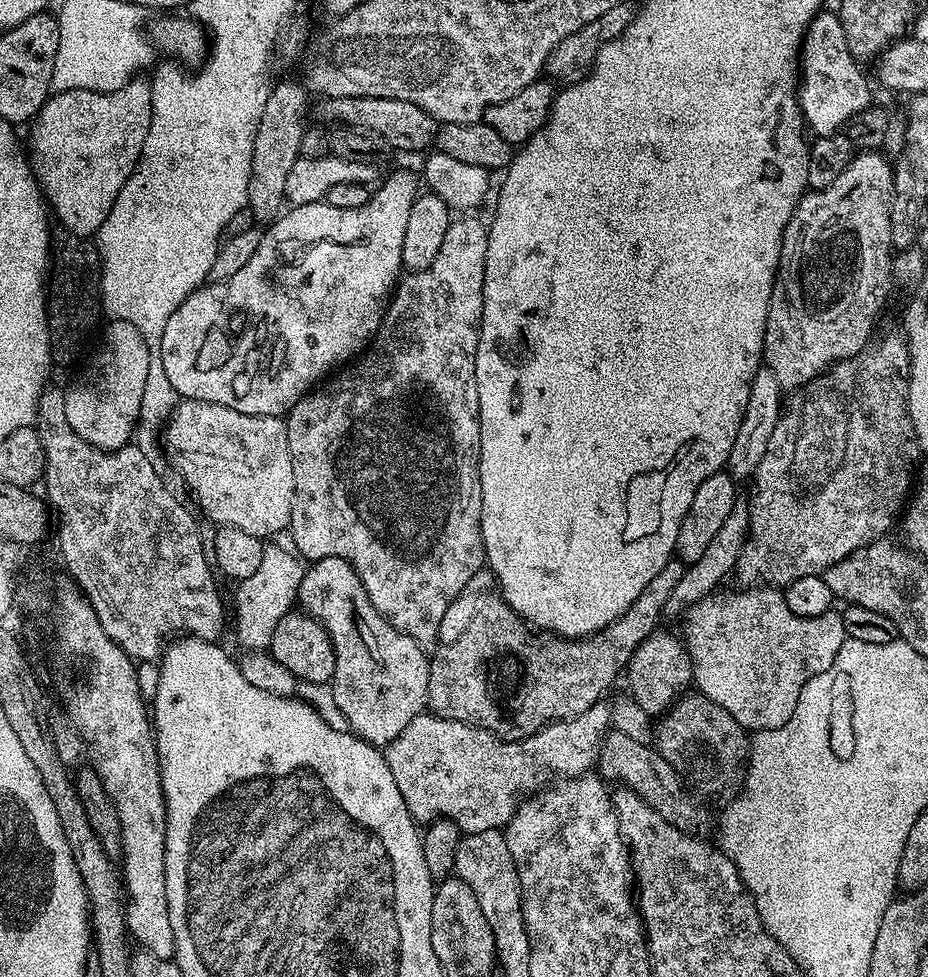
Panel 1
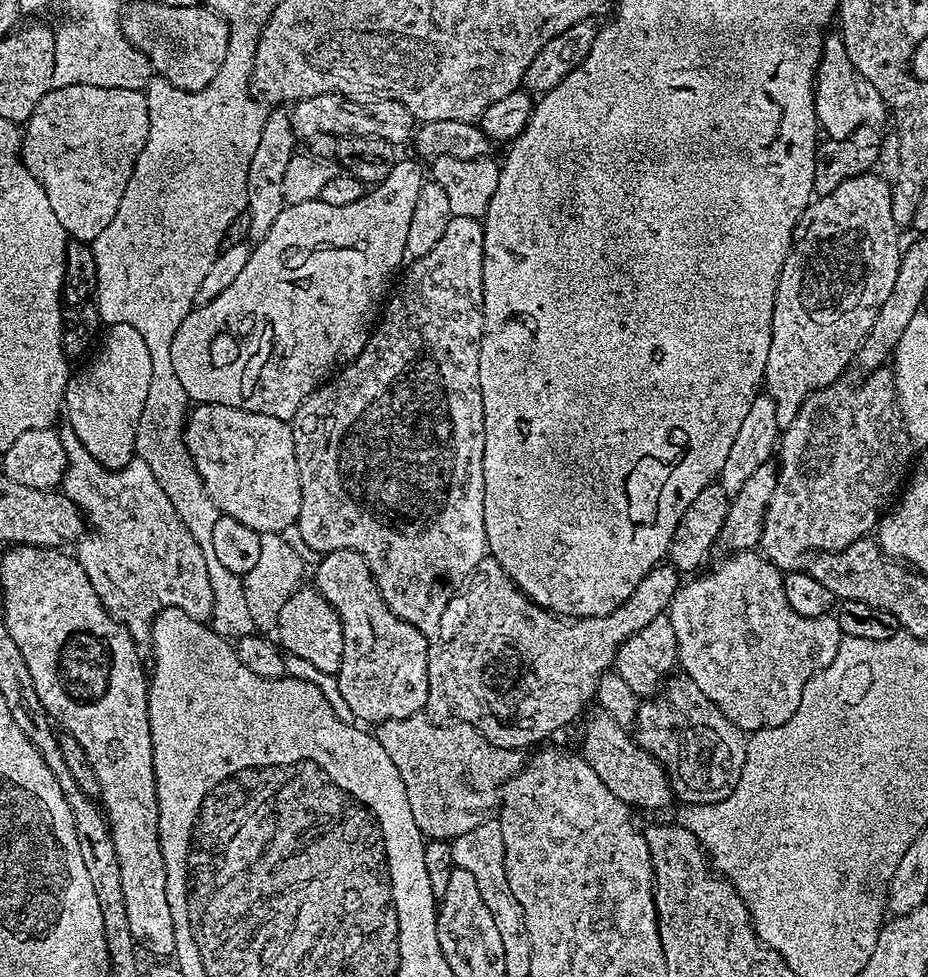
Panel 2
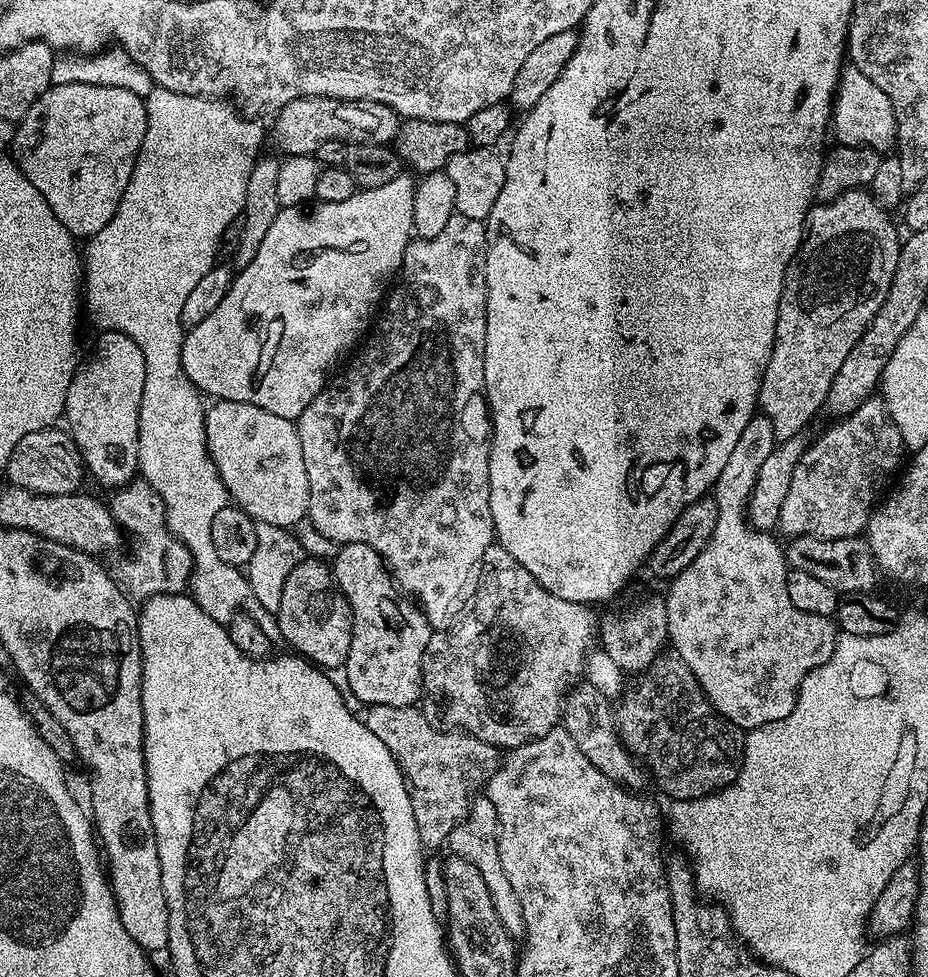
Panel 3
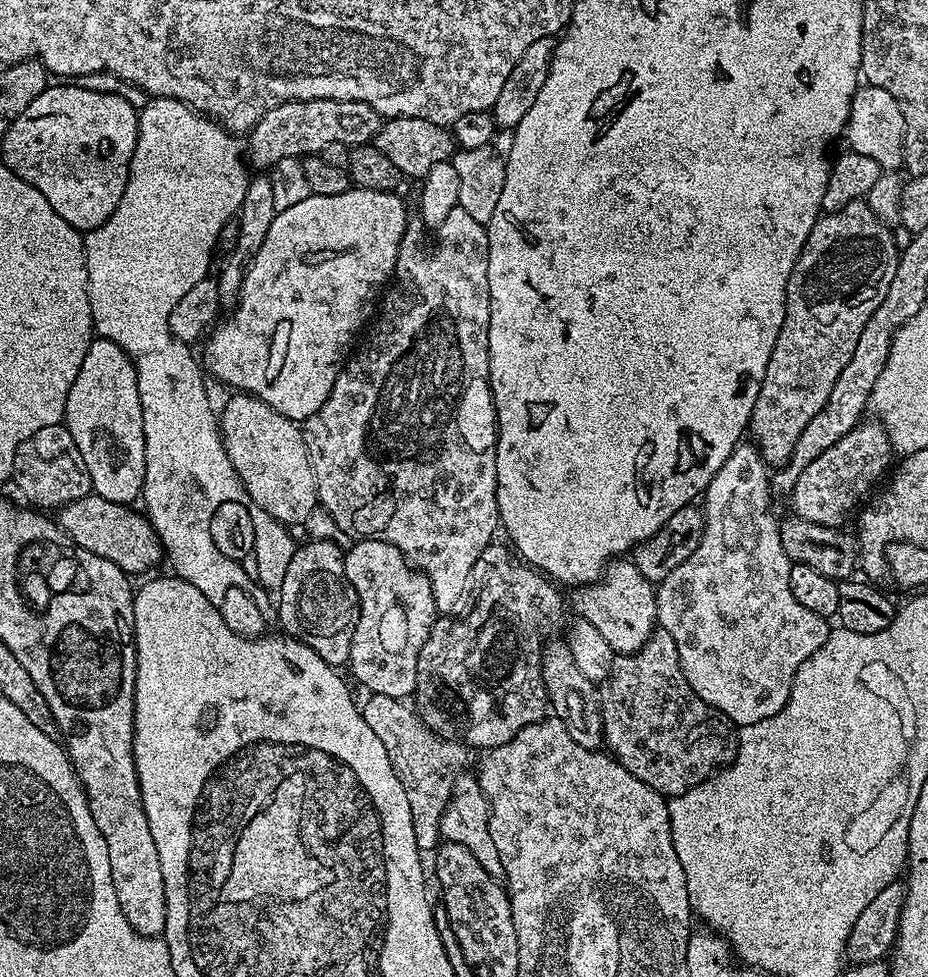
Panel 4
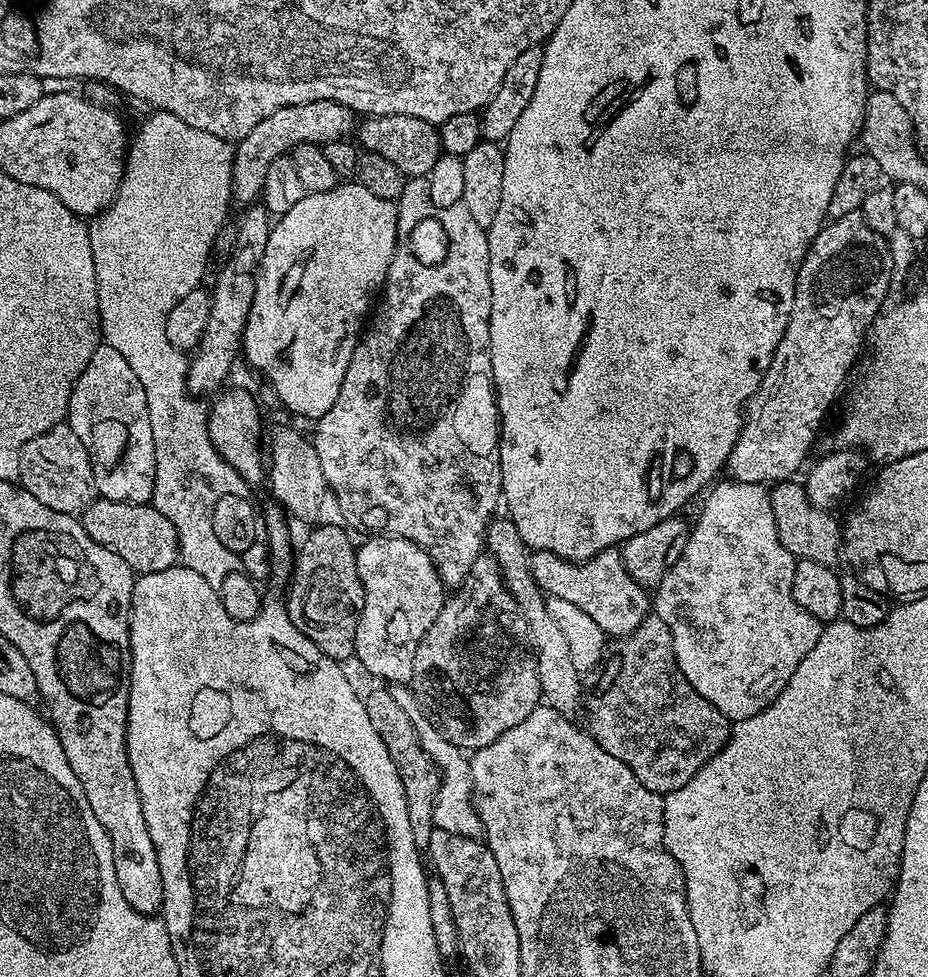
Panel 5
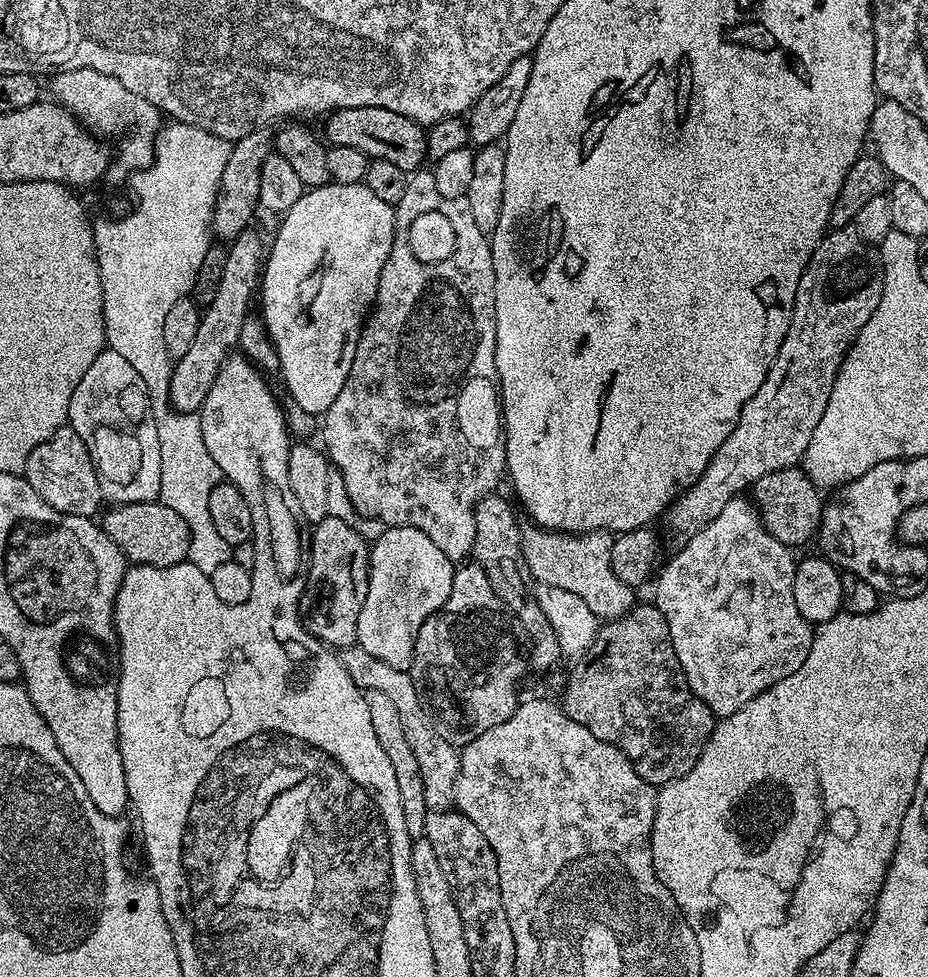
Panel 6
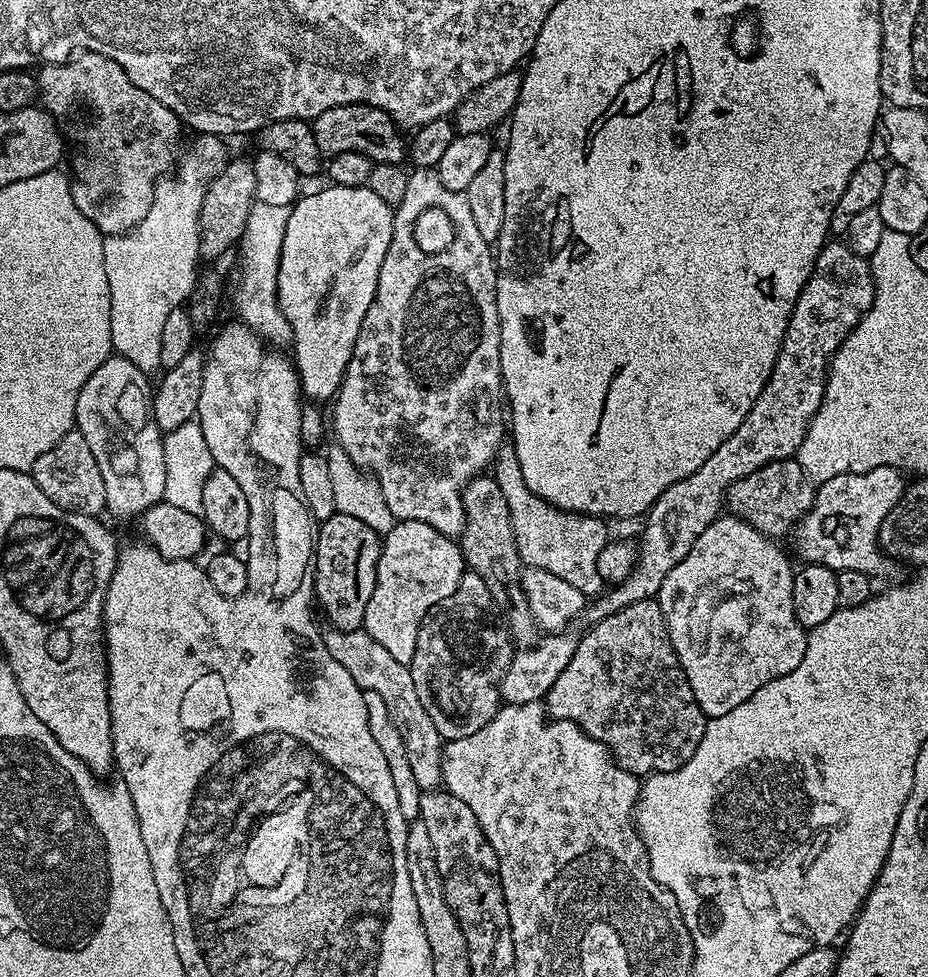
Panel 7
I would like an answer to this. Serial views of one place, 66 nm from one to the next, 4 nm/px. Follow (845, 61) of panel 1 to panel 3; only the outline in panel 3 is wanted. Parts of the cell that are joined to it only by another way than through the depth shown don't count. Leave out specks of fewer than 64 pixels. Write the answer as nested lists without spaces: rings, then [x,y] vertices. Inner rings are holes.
[[[848,66],[841,71],[840,83],[834,93],[834,107],[830,117],[830,128],[836,132],[836,140],[841,144],[858,146],[859,148],[872,148],[881,154],[893,151],[896,143],[896,119],[894,106],[886,94],[882,94],[879,86],[874,86],[862,70]]]

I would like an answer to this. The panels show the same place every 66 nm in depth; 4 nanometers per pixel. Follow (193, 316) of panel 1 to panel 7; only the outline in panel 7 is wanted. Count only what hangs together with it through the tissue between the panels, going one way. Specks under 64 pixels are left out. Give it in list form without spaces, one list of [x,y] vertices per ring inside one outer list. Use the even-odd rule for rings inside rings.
[[[327,186],[321,192],[301,195],[291,205],[289,222],[282,240],[280,266],[277,272],[277,298],[283,319],[292,327],[294,363],[300,373],[300,386],[305,397],[331,401],[344,381],[344,371],[354,354],[362,318],[374,302],[378,290],[378,274],[386,250],[390,250],[394,209],[374,190]]]

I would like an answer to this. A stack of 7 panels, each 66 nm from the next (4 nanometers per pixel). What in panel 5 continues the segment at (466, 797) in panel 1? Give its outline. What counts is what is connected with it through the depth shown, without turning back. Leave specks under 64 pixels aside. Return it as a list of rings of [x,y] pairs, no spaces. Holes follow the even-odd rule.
[[[384,686],[372,688],[363,697],[366,714],[370,714],[370,722],[374,730],[378,730],[378,738],[386,742],[386,750],[390,750],[390,758],[394,758],[394,766],[402,778],[402,790],[406,794],[406,815],[410,817],[410,834],[414,834],[416,847],[427,849],[432,833],[432,804],[436,800],[436,792],[440,789],[440,772],[436,764],[422,750],[416,737],[410,718],[406,718],[406,710],[394,702],[391,691]]]

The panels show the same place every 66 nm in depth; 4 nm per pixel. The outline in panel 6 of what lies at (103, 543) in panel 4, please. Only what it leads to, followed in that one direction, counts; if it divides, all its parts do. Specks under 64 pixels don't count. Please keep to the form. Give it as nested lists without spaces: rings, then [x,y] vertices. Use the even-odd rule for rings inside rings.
[[[147,500],[137,504],[118,504],[109,509],[108,513],[103,513],[104,532],[123,550],[125,557],[132,564],[149,564],[165,568],[187,561],[192,541],[190,526],[186,526],[185,520],[175,510],[170,510],[170,506],[156,500]]]

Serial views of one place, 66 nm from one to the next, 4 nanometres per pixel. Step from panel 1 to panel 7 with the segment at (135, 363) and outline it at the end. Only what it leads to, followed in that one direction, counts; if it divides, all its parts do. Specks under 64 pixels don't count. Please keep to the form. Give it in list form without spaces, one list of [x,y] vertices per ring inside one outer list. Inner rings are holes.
[[[111,355],[106,362],[102,362],[102,366],[98,366],[98,370],[94,370],[94,374],[90,374],[90,378],[86,378],[86,386],[82,386],[82,394],[78,394],[78,406],[76,407],[76,428],[82,434],[82,438],[86,438],[86,443],[90,446],[90,451],[94,453],[94,459],[98,461],[98,470],[102,470],[102,482],[106,482],[106,502],[108,503],[107,511],[113,512],[116,516],[133,516],[139,518],[143,516],[144,511],[150,506],[161,503],[164,499],[164,491],[166,490],[166,466],[164,465],[164,441],[160,428],[156,425],[152,418],[152,397],[150,384],[148,388],[149,377],[142,370],[138,370],[138,366],[134,366],[134,362],[127,360],[125,356]]]

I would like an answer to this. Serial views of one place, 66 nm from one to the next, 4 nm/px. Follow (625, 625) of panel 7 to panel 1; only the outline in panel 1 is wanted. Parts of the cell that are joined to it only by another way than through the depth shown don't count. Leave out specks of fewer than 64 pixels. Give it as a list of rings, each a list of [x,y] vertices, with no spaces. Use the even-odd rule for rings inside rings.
[[[699,694],[681,695],[680,699],[655,721],[654,747],[662,754],[662,758],[666,758],[666,762],[670,762],[670,766],[674,766],[674,770],[683,778],[689,789],[695,790],[701,797],[731,798],[741,791],[750,755],[750,736],[731,714],[718,706],[718,702]]]

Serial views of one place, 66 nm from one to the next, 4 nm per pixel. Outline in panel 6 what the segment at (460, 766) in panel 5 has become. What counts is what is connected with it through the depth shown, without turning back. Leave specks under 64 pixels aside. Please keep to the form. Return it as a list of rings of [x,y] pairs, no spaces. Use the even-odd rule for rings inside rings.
[[[359,646],[343,649],[339,653],[342,666],[346,666],[346,674],[354,678],[354,682],[362,690],[382,690],[390,702],[398,709],[400,722],[404,725],[406,742],[418,762],[418,770],[422,774],[424,787],[424,804],[434,812],[447,812],[453,807],[456,799],[456,779],[460,773],[460,754],[457,745],[446,742],[442,734],[434,726],[431,714],[420,700],[418,690],[412,681],[411,671],[395,668],[386,662],[378,662]]]

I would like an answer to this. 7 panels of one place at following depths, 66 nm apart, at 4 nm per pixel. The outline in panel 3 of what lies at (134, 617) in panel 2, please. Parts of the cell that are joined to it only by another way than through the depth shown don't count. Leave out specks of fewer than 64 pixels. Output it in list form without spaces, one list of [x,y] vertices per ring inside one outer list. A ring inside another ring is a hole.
[[[137,478],[130,484],[125,484],[123,488],[117,488],[111,493],[112,500],[107,501],[112,517],[125,533],[132,535],[132,549],[128,552],[128,557],[117,566],[114,571],[115,579],[129,597],[143,602],[150,596],[161,596],[162,594],[183,593],[189,587],[192,579],[192,555],[190,550],[181,540],[168,528],[166,514],[162,506],[162,498],[146,483],[143,478]]]

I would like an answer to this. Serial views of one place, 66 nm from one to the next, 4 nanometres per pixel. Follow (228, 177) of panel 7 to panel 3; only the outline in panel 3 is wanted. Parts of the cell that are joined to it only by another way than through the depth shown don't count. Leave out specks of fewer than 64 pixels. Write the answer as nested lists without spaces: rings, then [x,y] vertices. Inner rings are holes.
[[[304,96],[301,100],[290,102],[282,106],[275,113],[270,124],[270,140],[281,148],[284,154],[315,154],[322,142],[337,140],[345,144],[386,144],[391,145],[395,141],[402,123],[402,117],[395,110],[385,104],[379,104],[373,100],[335,100],[325,96]]]

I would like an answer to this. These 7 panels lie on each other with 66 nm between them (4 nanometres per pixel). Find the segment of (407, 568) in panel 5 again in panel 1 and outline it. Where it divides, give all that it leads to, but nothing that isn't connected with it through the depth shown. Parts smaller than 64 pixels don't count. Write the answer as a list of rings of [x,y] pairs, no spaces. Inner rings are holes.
[[[322,558],[321,560],[311,561],[304,569],[304,577],[301,580],[301,585],[298,586],[296,599],[299,607],[307,612],[308,615],[313,616],[330,634],[332,645],[334,646],[334,674],[330,683],[334,692],[334,698],[337,699],[337,705],[345,716],[349,729],[370,744],[387,746],[391,740],[398,738],[398,734],[402,734],[402,730],[406,730],[406,726],[410,726],[410,722],[414,722],[416,716],[421,715],[425,711],[428,702],[428,665],[430,663],[429,653],[424,653],[427,652],[425,645],[417,642],[410,634],[390,626],[390,622],[386,622],[386,618],[382,618],[382,614],[378,610],[374,610],[374,606],[362,586],[358,574],[354,570],[354,566],[350,566],[350,562],[346,562],[342,558]]]

